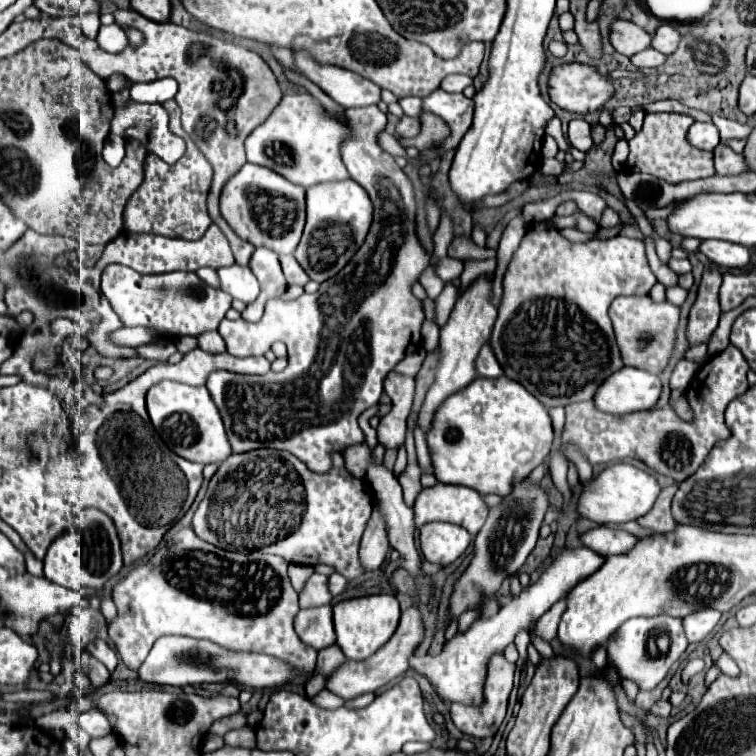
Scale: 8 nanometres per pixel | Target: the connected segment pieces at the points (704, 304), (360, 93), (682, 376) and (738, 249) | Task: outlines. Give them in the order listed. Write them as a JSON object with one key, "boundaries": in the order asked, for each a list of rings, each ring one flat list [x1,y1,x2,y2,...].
{"boundaries":[[[715,264,705,266,703,280,699,286,699,296,689,314,687,336,689,336,691,346,707,340,719,324,719,316,721,316,719,286,721,286,721,282,723,282,721,270]],[[293,50,293,60,305,78,315,82,343,108,371,106,381,100,381,88,351,70,343,70,335,64,321,64,307,54,307,50]],[[681,360,671,376,671,388,686,389,690,385,692,379,696,376,699,366,693,360]],[[703,240,699,252,723,268,745,268,751,262,751,250,723,240]]]}

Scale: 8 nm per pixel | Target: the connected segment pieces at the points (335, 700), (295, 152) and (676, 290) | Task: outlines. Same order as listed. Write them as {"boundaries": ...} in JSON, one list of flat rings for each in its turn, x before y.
{"boundaries":[[[321,690,321,692,313,698,313,702,315,702,317,706,321,706,321,708,339,708,339,706,345,704,345,700,339,698,337,694,333,694,331,690]],[[309,92,287,94,273,114,247,136,245,150,249,162,267,166,289,182,309,188,321,182,349,178,349,172,341,160,341,146,351,136,351,128,327,116,325,108]],[[680,286,666,287,666,299,671,303,681,306,688,296,688,291]]]}

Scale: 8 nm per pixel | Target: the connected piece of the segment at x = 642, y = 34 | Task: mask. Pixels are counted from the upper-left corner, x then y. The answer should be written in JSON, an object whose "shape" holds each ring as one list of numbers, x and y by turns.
{"shape":[[615,20,611,24,611,44,617,52,631,58,641,50,651,48,651,34,629,20]]}

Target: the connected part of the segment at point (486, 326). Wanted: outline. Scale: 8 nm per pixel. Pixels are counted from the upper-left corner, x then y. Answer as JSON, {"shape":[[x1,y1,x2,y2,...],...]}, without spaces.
{"shape":[[475,280,467,292,463,296,459,296,455,308,451,310,451,316,447,320,447,324,441,328,441,338,439,338,439,364,435,368,435,380,431,384,431,388,427,390,425,402,421,406,419,412,419,428,429,434,431,426,433,426,433,418,435,418,435,410,443,404,443,400,447,400,451,394,463,390,465,386,469,386,475,380,475,358,481,350,481,346,489,340,495,318,497,318,497,310,495,306,489,302,491,296,491,282,489,280]]}

